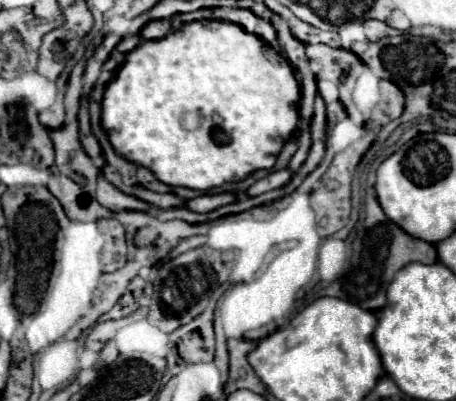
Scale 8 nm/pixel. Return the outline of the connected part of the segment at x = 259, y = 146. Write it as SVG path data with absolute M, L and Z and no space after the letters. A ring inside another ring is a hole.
M192 21L192 23L186 23L178 31L170 31L162 39L142 41L134 51L130 51L126 55L126 61L124 61L122 69L108 83L104 99L102 99L102 127L108 133L108 139L110 139L112 147L116 149L118 155L122 155L124 159L128 159L136 165L148 167L156 175L156 179L160 179L162 183L172 185L172 187L190 187L190 189L206 191L206 189L220 187L222 183L228 183L228 181L234 181L234 179L244 179L248 173L252 173L256 169L270 169L276 163L274 155L280 153L280 149L292 137L292 133L298 125L298 105L300 105L300 85L296 81L294 69L266 41L262 41L258 35L252 35L252 33L244 31L236 23L228 23L228 21ZM216 127L222 127L222 131L230 137L230 141L226 145L218 145L214 141L214 129Z

